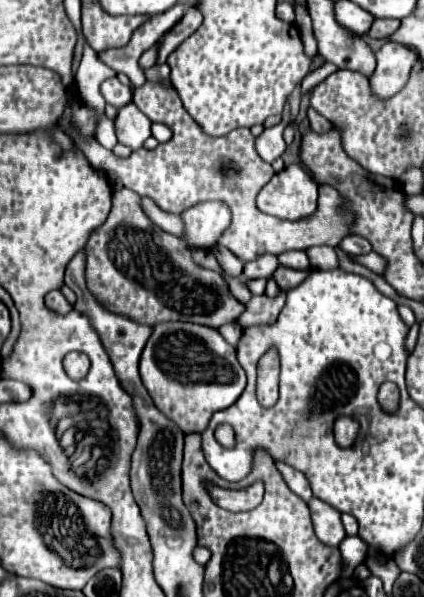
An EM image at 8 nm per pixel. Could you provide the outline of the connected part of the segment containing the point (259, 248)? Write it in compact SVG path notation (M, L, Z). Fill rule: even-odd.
M146 82L142 88L134 90L134 104L152 120L170 126L172 140L158 144L154 150L136 150L126 160L116 158L110 150L102 148L96 138L86 138L74 130L72 122L72 104L74 96L68 92L68 104L58 124L74 134L74 142L78 142L86 160L102 172L114 172L116 178L130 190L140 196L152 198L162 210L172 214L182 214L186 208L204 202L204 200L222 200L232 210L232 224L226 230L226 236L220 238L220 244L226 246L240 260L248 262L262 254L282 254L286 250L307 250L310 246L328 244L338 246L340 240L352 232L354 214L346 208L348 200L332 186L320 186L318 208L312 216L302 220L280 220L276 216L268 216L258 210L256 196L270 182L274 170L268 162L264 162L256 148L254 136L248 128L236 128L226 136L214 138L208 136L184 110L174 88L164 88L160 84Z

